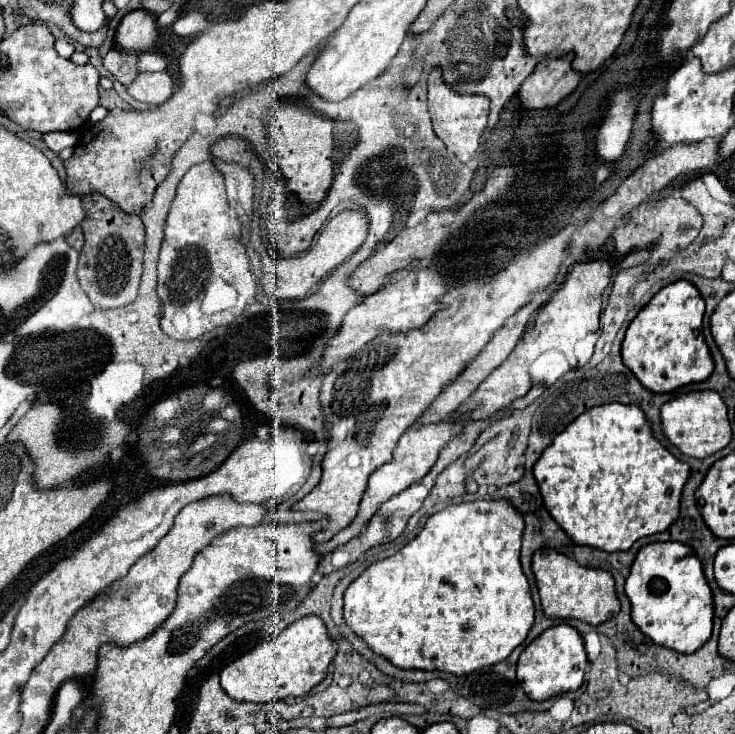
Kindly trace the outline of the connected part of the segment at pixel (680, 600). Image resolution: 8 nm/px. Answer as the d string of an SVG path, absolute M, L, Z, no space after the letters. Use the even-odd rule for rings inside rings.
M678 541L644 545L626 579L626 595L632 603L632 621L656 645L680 653L698 651L712 635L714 599L700 557Z

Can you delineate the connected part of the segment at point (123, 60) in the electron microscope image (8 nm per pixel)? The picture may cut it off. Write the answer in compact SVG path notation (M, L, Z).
M112 49L102 57L104 67L112 73L114 79L118 79L122 85L128 85L128 81L132 81L138 73L138 55L134 53L126 53L120 49Z

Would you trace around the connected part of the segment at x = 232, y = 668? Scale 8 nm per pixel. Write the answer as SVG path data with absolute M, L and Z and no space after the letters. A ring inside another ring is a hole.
M308 615L224 667L220 673L220 683L236 701L266 703L286 697L300 697L324 681L336 649L336 641L328 633L326 623L318 615Z

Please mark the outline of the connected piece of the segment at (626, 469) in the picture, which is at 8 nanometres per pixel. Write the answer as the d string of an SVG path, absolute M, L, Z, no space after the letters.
M608 403L576 417L534 465L544 505L578 545L628 551L634 541L666 531L678 517L690 465L678 461L654 435L638 405Z

